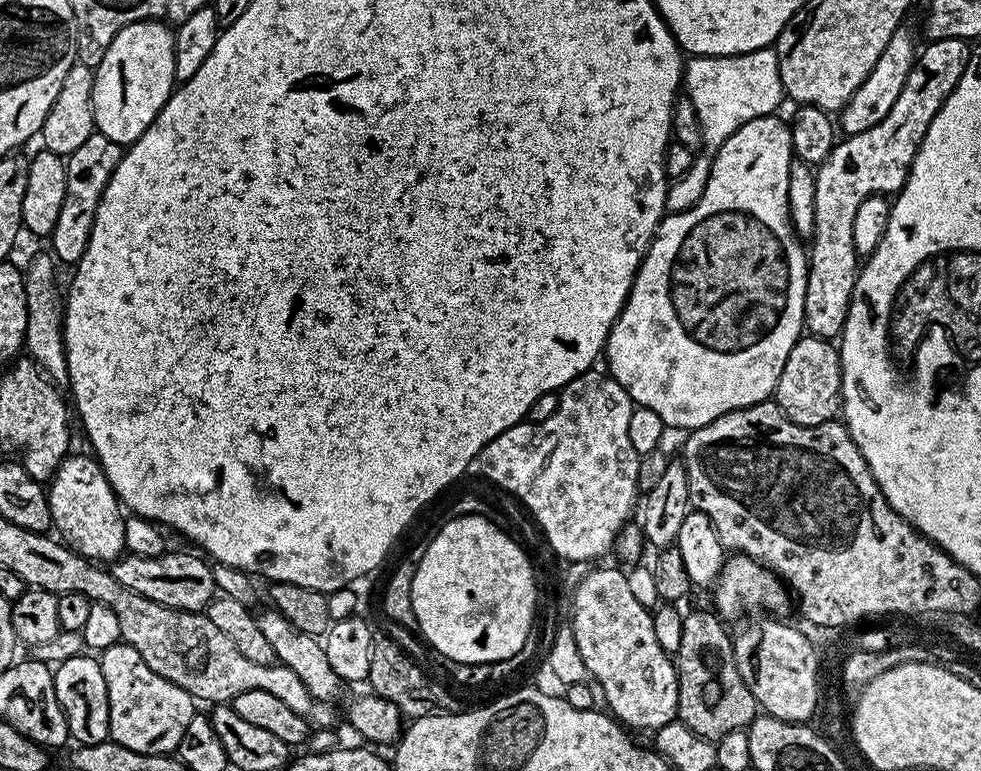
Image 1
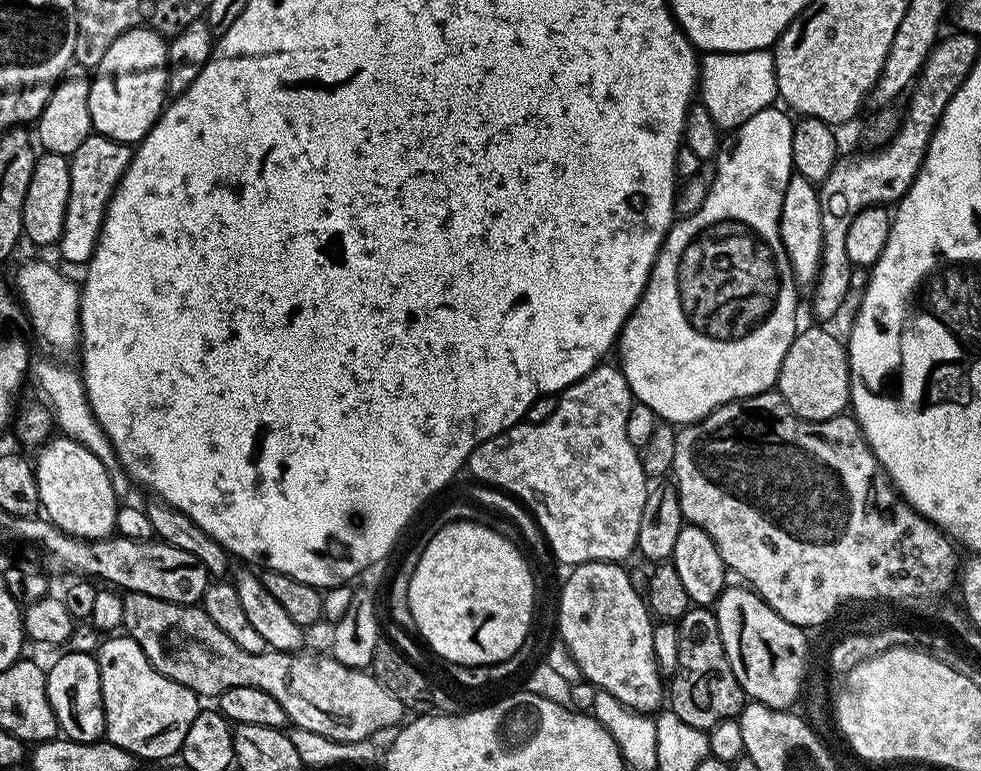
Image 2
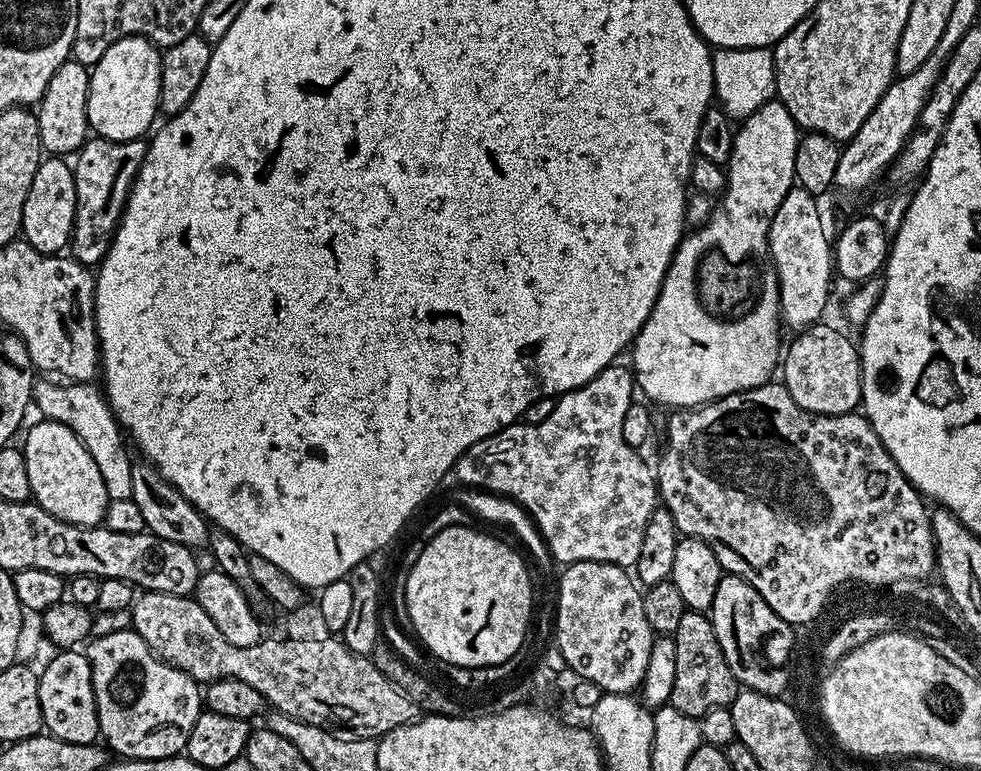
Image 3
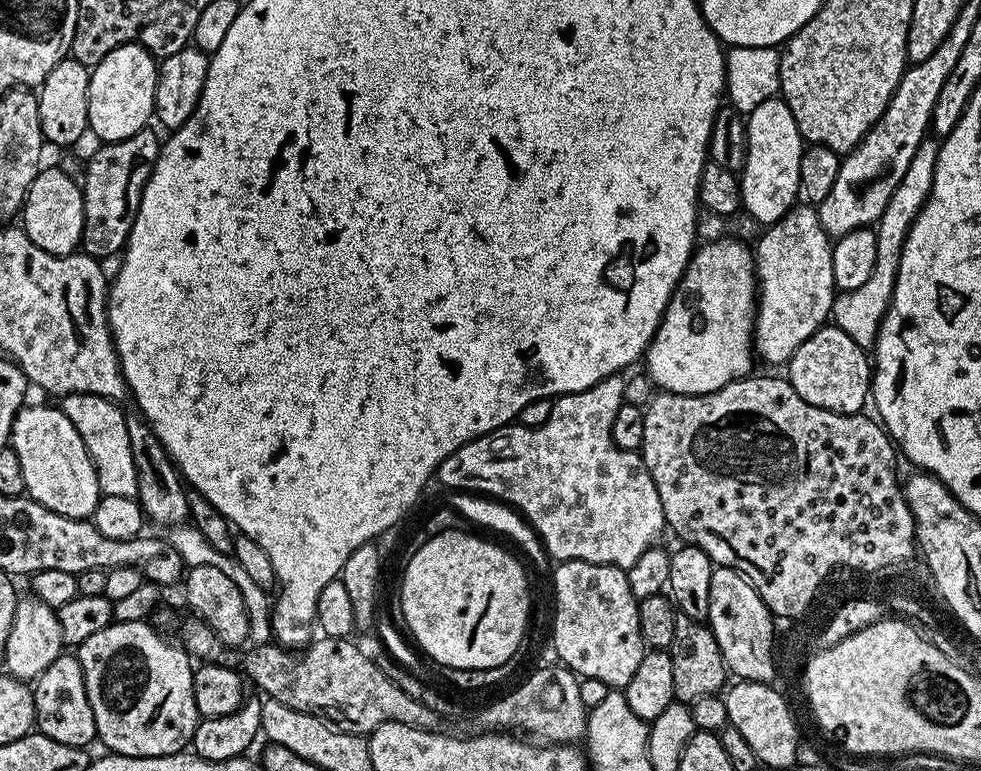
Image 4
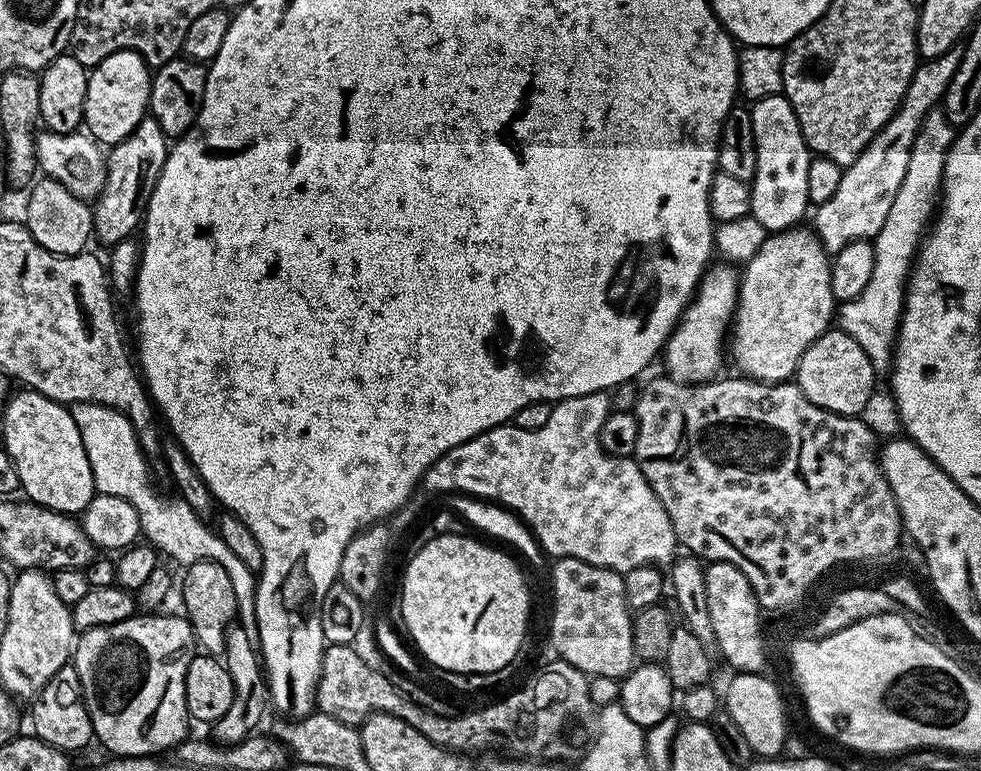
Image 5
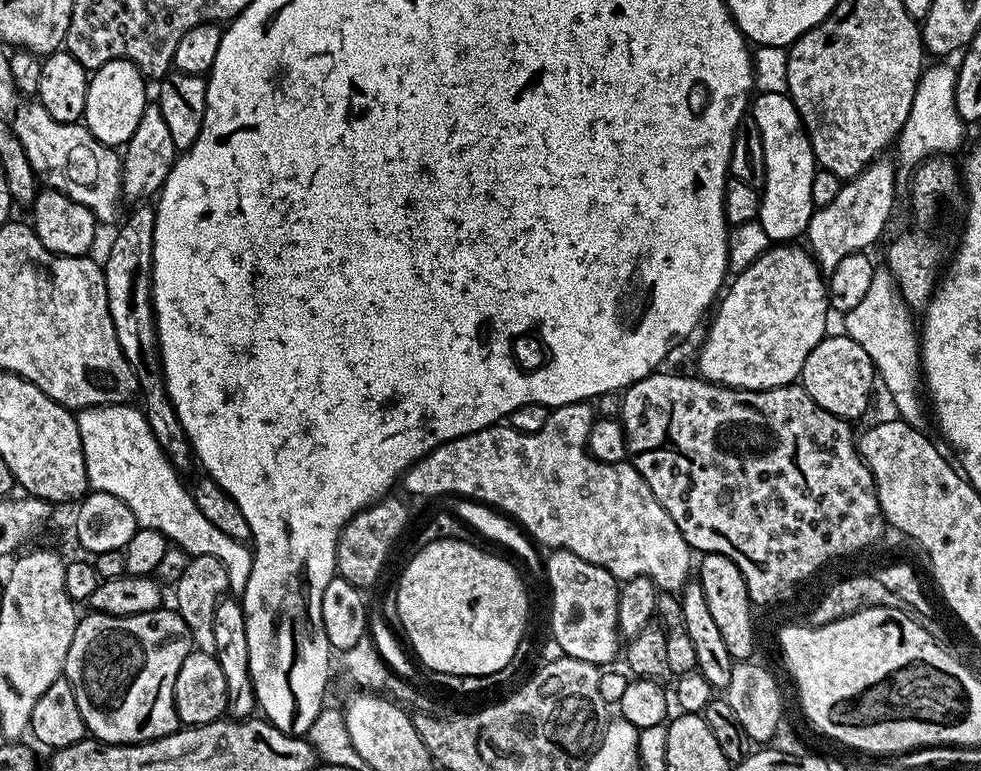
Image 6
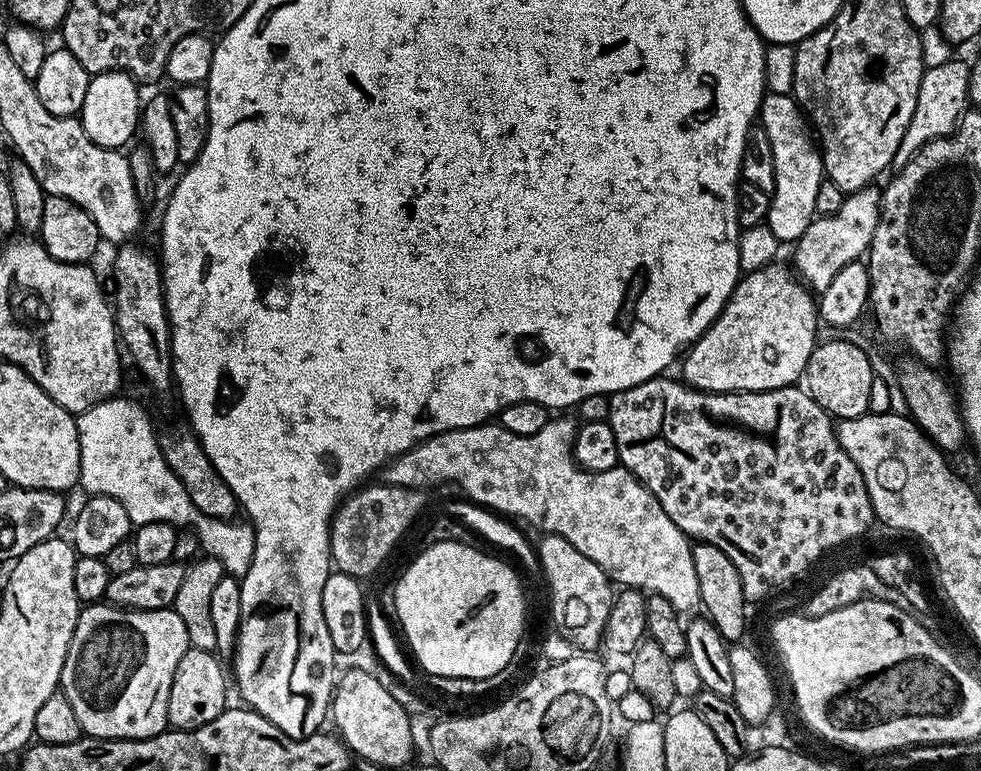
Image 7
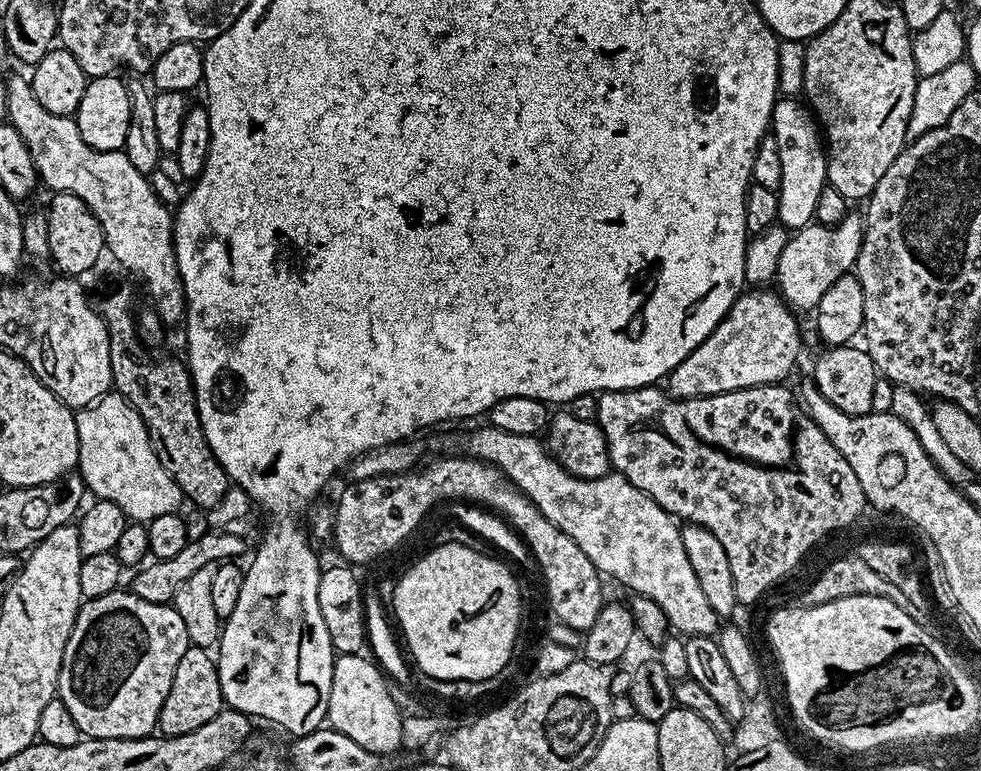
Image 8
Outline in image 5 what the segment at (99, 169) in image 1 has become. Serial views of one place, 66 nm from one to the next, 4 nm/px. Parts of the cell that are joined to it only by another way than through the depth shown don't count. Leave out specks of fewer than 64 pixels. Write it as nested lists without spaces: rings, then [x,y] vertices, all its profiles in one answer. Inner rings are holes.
[[[151,118],[141,120],[125,140],[111,145],[106,156],[104,185],[92,208],[92,227],[97,241],[100,239],[106,246],[113,246],[129,239],[132,231],[141,227],[145,202],[158,182],[169,147],[169,137],[164,135],[162,126]]]

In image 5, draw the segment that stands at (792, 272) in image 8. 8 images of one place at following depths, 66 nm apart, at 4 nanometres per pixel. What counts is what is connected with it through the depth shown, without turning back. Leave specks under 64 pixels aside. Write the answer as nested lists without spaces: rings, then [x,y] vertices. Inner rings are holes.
[[[959,47],[951,48],[945,56],[925,60],[917,67],[904,100],[888,119],[888,125],[865,146],[855,162],[844,168],[834,198],[815,209],[812,226],[826,252],[835,254],[854,240],[871,241],[878,230],[882,230],[882,222],[886,222],[886,213],[894,202],[894,194],[898,194],[898,186],[902,186],[902,178],[906,176],[906,162],[910,162],[912,143],[920,133],[924,117],[943,101],[950,78],[954,78],[954,70],[958,70],[960,54]]]

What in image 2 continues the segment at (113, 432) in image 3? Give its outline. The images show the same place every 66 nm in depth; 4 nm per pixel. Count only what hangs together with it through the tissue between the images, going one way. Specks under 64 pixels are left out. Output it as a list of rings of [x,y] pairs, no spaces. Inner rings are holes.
[[[33,355],[31,357],[30,384],[33,384],[40,391],[41,397],[39,396],[39,399],[51,412],[55,427],[65,437],[80,443],[86,450],[90,450],[91,454],[94,454],[106,468],[111,470],[114,492],[118,498],[124,497],[128,487],[130,487],[128,474],[123,468],[117,466],[116,451],[113,450],[107,434],[102,430],[102,426],[98,426],[98,418],[94,418],[94,414],[90,410],[90,402],[84,389],[84,380],[81,378],[79,371],[75,367],[67,368],[64,365],[67,363],[53,358],[51,355],[43,355]]]

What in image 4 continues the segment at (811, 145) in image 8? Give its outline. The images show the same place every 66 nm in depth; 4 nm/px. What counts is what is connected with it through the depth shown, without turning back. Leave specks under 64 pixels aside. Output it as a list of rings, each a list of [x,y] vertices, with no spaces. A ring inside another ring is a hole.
[[[782,98],[762,102],[762,106],[747,113],[746,123],[748,149],[744,170],[739,173],[742,208],[757,225],[767,226],[781,220],[797,203],[800,190],[798,166],[806,144],[794,122],[794,114],[790,114],[790,106]]]

